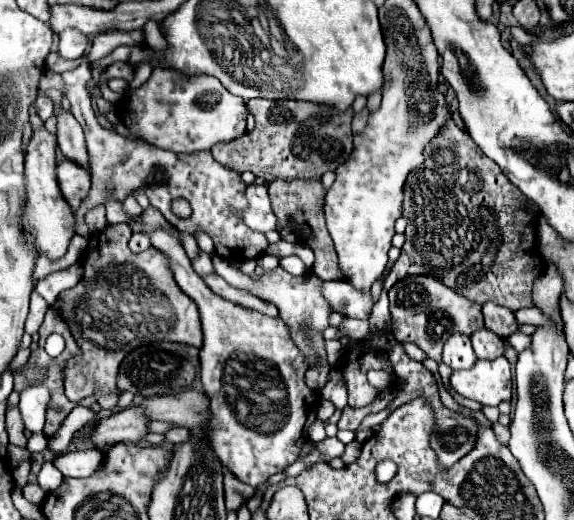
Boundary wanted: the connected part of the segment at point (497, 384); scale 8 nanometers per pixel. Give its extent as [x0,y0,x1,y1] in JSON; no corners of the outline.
[450,356,512,406]

